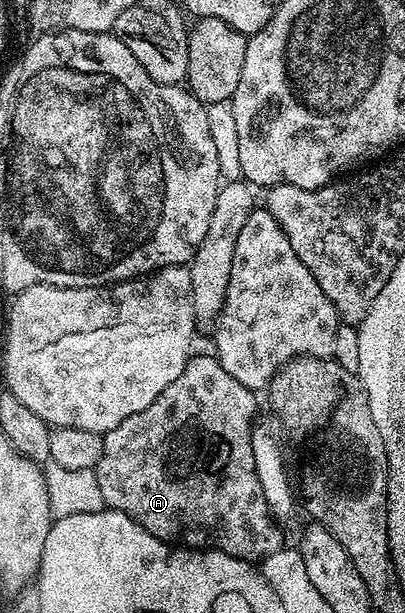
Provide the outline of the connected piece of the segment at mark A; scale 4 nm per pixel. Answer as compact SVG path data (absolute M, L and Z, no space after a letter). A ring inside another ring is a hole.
M192 355L187 361L185 370L181 370L180 376L174 382L169 382L169 386L165 386L165 390L161 390L161 394L157 394L157 398L149 402L149 406L145 406L145 410L137 410L137 414L129 414L129 418L125 418L121 426L113 426L113 430L102 433L101 462L97 462L94 470L97 474L97 483L101 486L101 498L104 505L112 512L123 512L129 518L133 518L133 522L149 530L149 534L153 534L158 540L164 540L166 544L172 546L224 552L233 558L248 562L261 562L269 554L277 554L277 550L285 547L283 532L279 529L282 527L271 515L271 508L265 502L265 494L261 490L261 482L257 478L257 470L253 462L251 430L257 420L255 396L256 393L252 389L241 386L241 382L237 382L237 378L233 378L231 374L225 374L225 370L219 365L214 355Z

